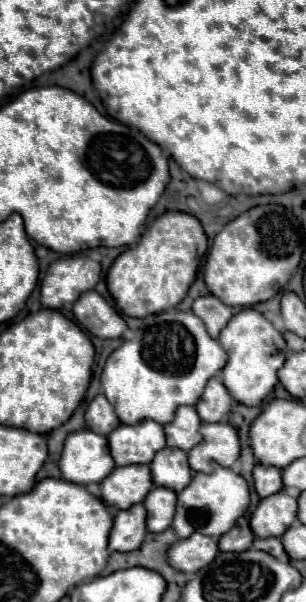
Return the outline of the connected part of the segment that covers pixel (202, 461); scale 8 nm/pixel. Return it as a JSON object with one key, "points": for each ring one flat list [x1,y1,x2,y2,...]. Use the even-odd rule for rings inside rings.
{"points":[[203,423,201,435,203,441,187,453,193,471,209,473,209,461,217,461,221,467,231,467,237,461,239,437,229,423]]}

